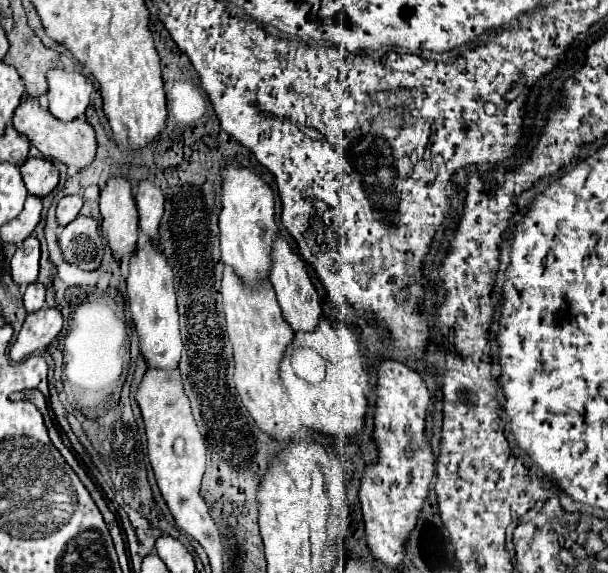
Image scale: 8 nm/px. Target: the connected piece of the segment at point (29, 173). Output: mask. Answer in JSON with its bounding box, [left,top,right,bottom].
[20,158,60,198]

